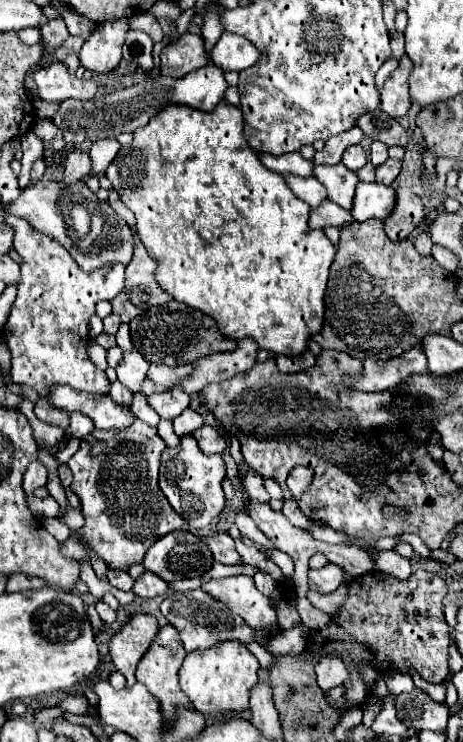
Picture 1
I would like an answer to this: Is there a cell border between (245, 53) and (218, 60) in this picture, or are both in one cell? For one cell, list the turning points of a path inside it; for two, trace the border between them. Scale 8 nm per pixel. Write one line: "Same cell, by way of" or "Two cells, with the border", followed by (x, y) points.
Same cell, by way of (234, 59)

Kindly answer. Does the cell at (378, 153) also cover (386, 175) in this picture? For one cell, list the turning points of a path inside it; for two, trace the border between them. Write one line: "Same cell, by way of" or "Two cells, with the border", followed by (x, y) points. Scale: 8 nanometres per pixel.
Two cells, with the border (375, 167), (380, 166), (381, 164), (383, 164), (383, 162), (386, 162), (388, 158)

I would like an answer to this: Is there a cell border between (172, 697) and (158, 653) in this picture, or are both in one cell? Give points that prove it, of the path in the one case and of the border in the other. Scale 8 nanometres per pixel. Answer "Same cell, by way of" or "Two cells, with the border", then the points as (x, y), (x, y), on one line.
Same cell, by way of (169, 696), (162, 668)

